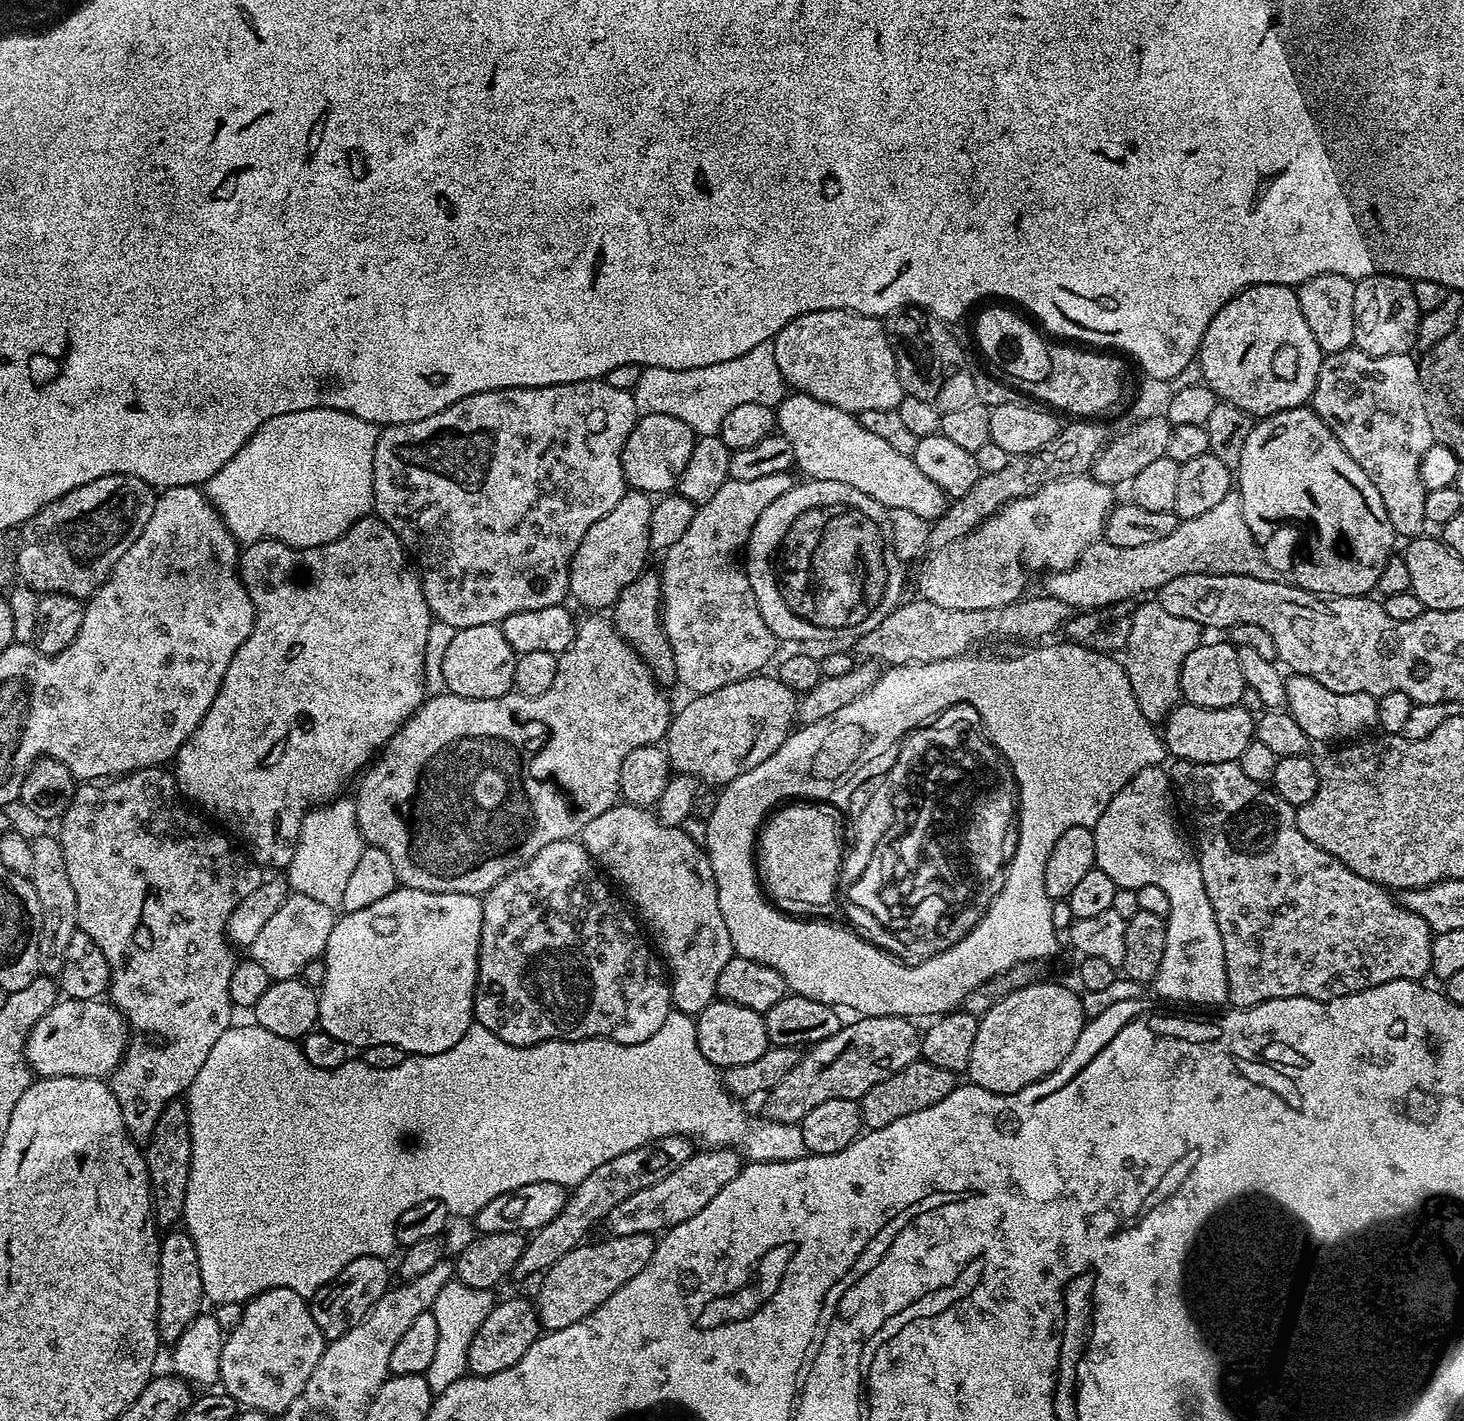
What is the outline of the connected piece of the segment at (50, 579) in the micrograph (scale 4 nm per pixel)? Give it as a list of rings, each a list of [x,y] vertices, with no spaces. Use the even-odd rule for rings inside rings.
[[[114,474],[86,482],[86,486],[50,502],[31,516],[19,533],[19,579],[37,594],[57,592],[87,601],[108,580],[122,554],[134,546],[138,534],[146,530],[146,522],[156,509],[157,495],[157,489],[142,482],[142,478]]]

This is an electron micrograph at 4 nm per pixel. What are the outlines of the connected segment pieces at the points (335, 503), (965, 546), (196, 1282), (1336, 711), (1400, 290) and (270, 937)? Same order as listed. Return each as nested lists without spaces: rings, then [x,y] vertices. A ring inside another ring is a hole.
[[[311,408],[310,410],[294,410],[290,414],[278,414],[262,422],[262,426],[258,426],[258,430],[253,432],[246,446],[242,446],[242,450],[238,450],[238,454],[234,454],[234,458],[230,458],[230,462],[226,462],[226,466],[222,466],[222,470],[218,470],[218,474],[214,474],[214,478],[208,480],[207,498],[216,507],[216,513],[224,520],[228,532],[241,545],[247,546],[259,540],[281,540],[291,548],[313,548],[329,544],[342,534],[346,534],[350,526],[354,526],[362,517],[373,511],[372,483],[374,482],[374,450],[377,435],[377,425],[366,422],[349,412],[333,408]]]
[[[1085,474],[1055,480],[1026,498],[1010,502],[1001,512],[990,517],[986,523],[980,524],[973,532],[937,547],[937,552],[935,549],[923,561],[919,595],[934,602],[934,606],[946,606],[946,610],[990,610],[1012,604],[1026,592],[1024,560],[1028,560],[1029,566],[1038,572],[1059,572],[1077,564],[1082,553],[1103,537],[1104,523],[1114,507],[1112,494],[1114,492],[1111,487],[1100,484],[1091,475]]]
[[[168,1230],[160,1240],[158,1254],[158,1314],[156,1331],[165,1345],[175,1345],[176,1340],[186,1330],[194,1318],[201,1315],[200,1300],[205,1299],[202,1286],[202,1270],[198,1266],[198,1254],[187,1230]]]
[[[1291,673],[1284,683],[1285,705],[1298,726],[1307,734],[1309,741],[1330,742],[1352,740],[1367,735],[1368,730],[1379,725],[1378,698],[1362,694],[1339,694],[1323,686],[1307,675]]]
[[[1374,274],[1355,281],[1354,344],[1371,356],[1411,353],[1422,313],[1414,299],[1412,281],[1394,274]]]
[[[292,892],[284,899],[282,906],[278,906],[274,915],[267,920],[266,926],[262,926],[258,938],[254,938],[254,942],[250,945],[250,959],[258,962],[262,970],[266,970],[269,981],[297,979],[308,962],[314,962],[315,959],[323,957],[326,942],[330,942],[330,930],[334,930],[336,921],[337,917],[328,905],[316,902],[301,892]]]

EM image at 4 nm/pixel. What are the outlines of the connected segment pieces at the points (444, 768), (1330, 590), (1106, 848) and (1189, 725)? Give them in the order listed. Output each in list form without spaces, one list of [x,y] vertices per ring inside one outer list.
[[[600,614],[589,616],[592,616],[589,620],[579,621],[572,645],[559,653],[558,675],[554,678],[554,686],[550,686],[546,694],[523,696],[521,692],[513,690],[506,696],[481,700],[462,698],[447,690],[429,695],[415,714],[405,720],[403,726],[388,739],[374,763],[363,773],[365,776],[360,784],[360,793],[354,796],[356,825],[360,828],[365,845],[386,850],[394,866],[396,879],[403,887],[427,892],[461,892],[471,896],[490,891],[497,882],[506,878],[506,874],[530,862],[530,858],[534,858],[542,846],[579,837],[584,827],[598,818],[598,814],[610,810],[617,803],[620,796],[620,771],[626,754],[630,754],[630,750],[638,750],[638,746],[660,744],[667,737],[668,725],[674,715],[674,708],[668,705],[669,693],[657,684],[640,655],[620,637],[611,619],[604,617],[603,620]]]
[[[1311,407],[1282,410],[1273,416],[1257,419],[1253,423],[1250,438],[1246,438],[1246,446],[1242,449],[1242,462],[1238,469],[1238,491],[1242,498],[1242,514],[1246,514],[1246,526],[1250,526],[1250,534],[1254,534],[1257,544],[1262,546],[1268,564],[1277,573],[1292,571],[1291,583],[1305,593],[1319,594],[1324,598],[1368,596],[1375,589],[1378,574],[1382,574],[1386,562],[1394,555],[1392,543],[1397,543],[1398,537],[1390,526],[1390,518],[1386,514],[1382,494],[1378,494],[1374,482],[1370,482],[1370,478],[1366,478],[1362,466],[1358,466],[1358,462],[1354,462],[1354,458],[1350,458],[1350,454],[1346,454],[1346,450],[1342,450],[1338,438],[1334,438],[1332,431],[1324,425],[1322,418],[1318,418],[1318,414],[1313,412]]]
[[[1163,767],[1143,768],[1137,776],[1132,777],[1132,781],[1126,786],[1122,786],[1122,790],[1118,790],[1118,794],[1110,802],[1110,806],[1106,806],[1106,810],[1102,814],[1102,818],[1098,818],[1095,826],[1096,837],[1094,838],[1094,846],[1096,847],[1096,867],[1102,869],[1106,874],[1110,874],[1110,878],[1114,878],[1117,888],[1133,888],[1138,889],[1142,886],[1162,886],[1162,890],[1166,890],[1166,894],[1170,898],[1170,911],[1166,917],[1168,926],[1168,945],[1166,946],[1166,954],[1162,954],[1162,966],[1158,970],[1154,987],[1160,996],[1165,996],[1168,1002],[1183,1002],[1185,1005],[1192,1004],[1224,1004],[1228,998],[1228,979],[1226,978],[1226,966],[1224,965],[1224,955],[1222,954],[1222,934],[1218,934],[1218,922],[1214,918],[1214,910],[1210,906],[1210,898],[1206,898],[1206,890],[1202,882],[1202,870],[1197,853],[1194,851],[1193,845],[1184,841],[1182,833],[1176,829],[1176,820],[1172,817],[1172,796],[1174,800],[1174,785],[1171,775]]]
[[[1184,702],[1168,715],[1162,725],[1164,747],[1173,752],[1176,760],[1190,762],[1236,762],[1242,750],[1256,735],[1256,721],[1253,713],[1242,707],[1199,708]]]

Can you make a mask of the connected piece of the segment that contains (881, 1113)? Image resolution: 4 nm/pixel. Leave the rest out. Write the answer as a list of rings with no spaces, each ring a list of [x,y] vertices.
[[[918,1059],[910,1062],[910,1066],[902,1066],[898,1074],[890,1074],[878,1086],[870,1086],[864,1097],[858,1101],[860,1118],[865,1129],[890,1126],[890,1122],[898,1122],[898,1118],[906,1118],[906,1114],[918,1114],[918,1110],[932,1108],[934,1102],[942,1102],[946,1094],[958,1087],[957,1073],[942,1070],[942,1066],[934,1066],[930,1062]]]

